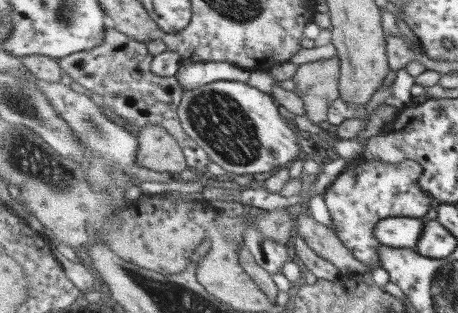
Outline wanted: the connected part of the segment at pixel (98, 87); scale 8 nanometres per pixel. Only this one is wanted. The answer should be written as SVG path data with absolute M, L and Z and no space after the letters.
M106 25L102 47L71 54L60 59L59 64L74 83L79 83L90 93L102 96L104 106L108 106L118 117L140 129L154 124L170 131L182 145L188 168L207 176L207 164L212 160L198 141L185 131L179 117L179 107L186 90L176 76L162 77L155 74L151 69L153 58L146 42L132 39L126 33Z

